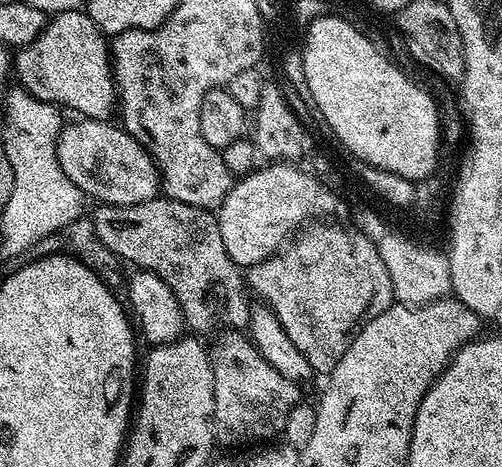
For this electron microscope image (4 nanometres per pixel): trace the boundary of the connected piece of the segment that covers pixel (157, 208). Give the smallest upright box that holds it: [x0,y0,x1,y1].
[91,195,251,331]

